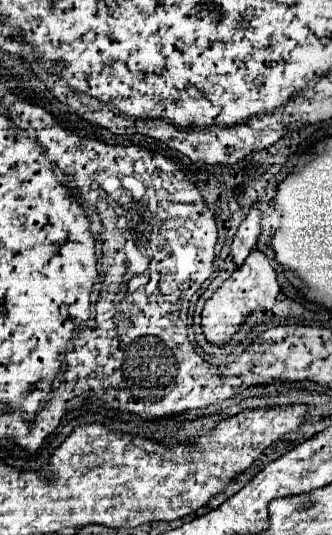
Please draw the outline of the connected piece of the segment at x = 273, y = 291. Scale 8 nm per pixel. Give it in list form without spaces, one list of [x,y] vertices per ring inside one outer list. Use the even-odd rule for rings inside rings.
[[[253,249],[245,263],[233,271],[233,275],[223,281],[223,285],[213,293],[211,299],[205,301],[203,313],[201,313],[201,327],[205,333],[205,339],[221,345],[225,343],[243,323],[243,319],[253,313],[257,307],[271,309],[275,305],[275,297],[279,293],[279,283],[277,283],[277,271],[271,267],[269,259],[265,257],[263,251]]]

